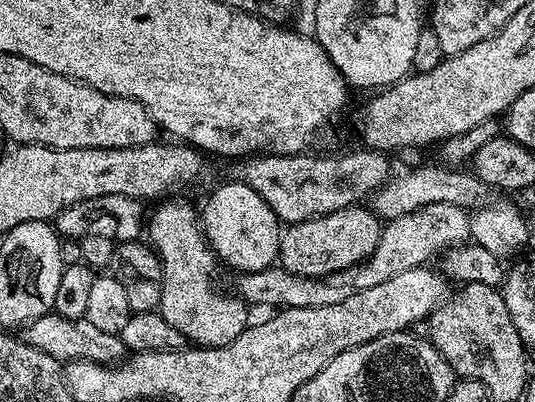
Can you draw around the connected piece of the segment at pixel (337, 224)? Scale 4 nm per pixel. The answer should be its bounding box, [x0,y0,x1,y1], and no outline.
[278,207,381,276]

